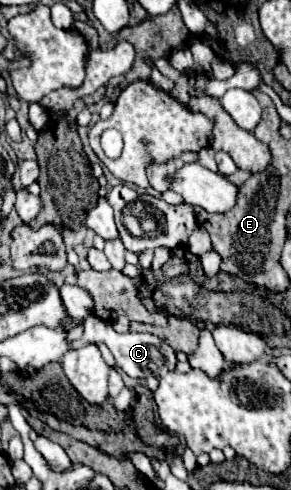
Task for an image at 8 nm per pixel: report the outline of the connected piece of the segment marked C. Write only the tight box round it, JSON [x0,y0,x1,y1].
[72,315,178,379]

